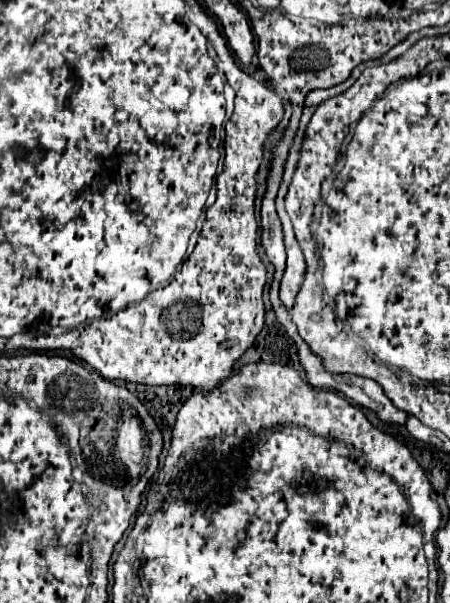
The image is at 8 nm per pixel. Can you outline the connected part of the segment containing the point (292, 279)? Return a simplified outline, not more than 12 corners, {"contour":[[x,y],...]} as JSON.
{"contour":[[284,189],[276,207],[288,253],[280,299],[290,309],[304,283],[306,261],[284,209]]}

